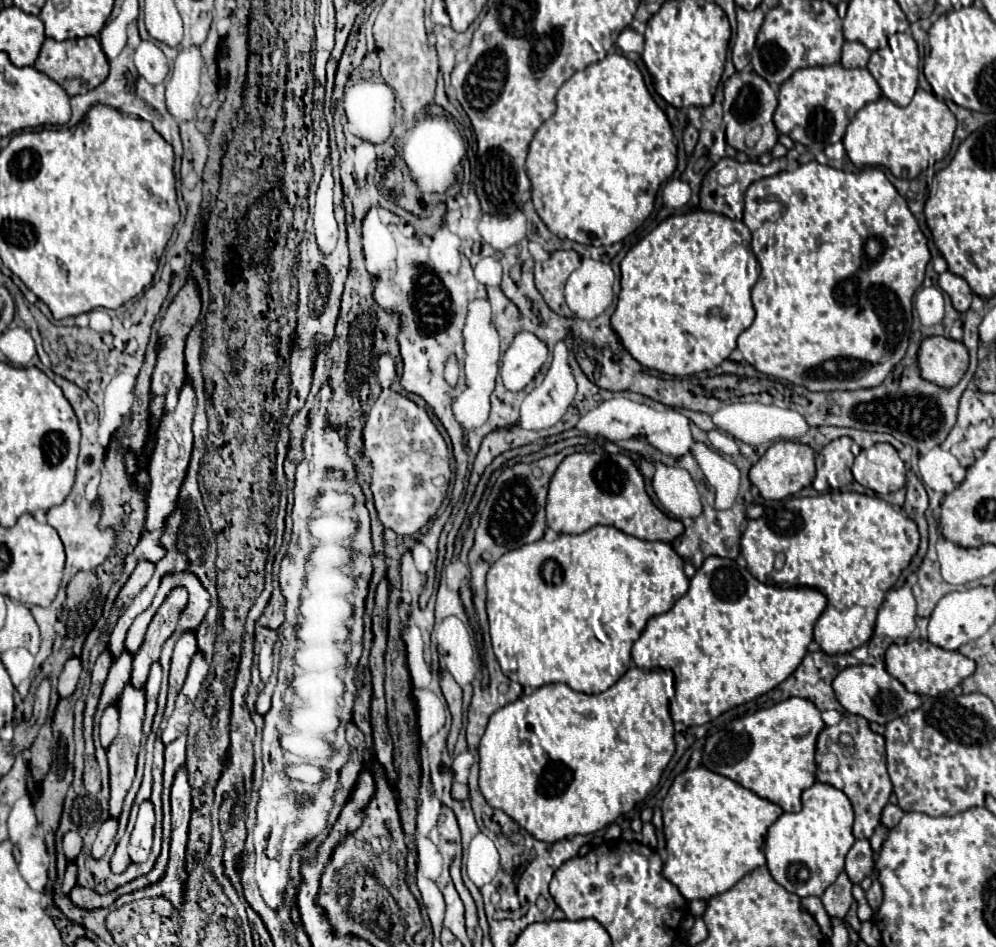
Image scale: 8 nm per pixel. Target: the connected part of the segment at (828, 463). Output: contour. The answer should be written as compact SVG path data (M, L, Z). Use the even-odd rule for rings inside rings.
M838 438L822 448L822 452L816 458L816 480L814 488L818 492L824 492L828 488L840 488L848 486L852 482L852 462L854 454L850 452L850 438Z

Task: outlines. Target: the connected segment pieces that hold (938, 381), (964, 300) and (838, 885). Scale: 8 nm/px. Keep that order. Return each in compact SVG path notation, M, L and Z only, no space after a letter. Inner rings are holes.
M928 336L918 348L920 376L936 386L952 388L968 370L968 350L962 342L944 336Z
M944 272L940 274L938 278L938 286L950 296L952 300L952 306L964 314L968 308L970 308L970 302L972 302L972 290L968 286L968 282L952 272Z
M842 872L838 876L838 880L824 892L822 904L824 904L826 912L832 918L840 918L842 920L846 916L846 912L850 910L852 902L854 902L854 898L852 898L852 882L846 876L846 872Z

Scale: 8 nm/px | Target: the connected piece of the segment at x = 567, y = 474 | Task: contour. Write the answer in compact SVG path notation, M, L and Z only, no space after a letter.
M578 452L564 458L564 462L558 466L550 482L548 500L546 500L546 522L548 522L548 528L556 530L558 534L582 534L592 526L602 524L602 526L612 526L624 534L636 536L640 540L662 540L662 542L672 542L684 532L684 526L680 520L666 516L654 506L654 502L646 494L646 486L638 466L624 454L600 456L596 452Z

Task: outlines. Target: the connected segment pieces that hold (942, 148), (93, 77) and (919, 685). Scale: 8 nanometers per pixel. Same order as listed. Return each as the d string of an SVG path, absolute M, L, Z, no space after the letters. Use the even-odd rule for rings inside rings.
M918 88L912 102L904 108L892 104L884 96L866 104L848 124L842 144L854 166L884 166L896 178L914 180L918 174L948 154L954 130L956 118L948 106L934 94Z
M48 38L40 50L40 56L34 64L36 70L46 74L48 78L56 80L68 96L84 94L88 90L94 90L98 84L102 84L108 76L108 60L100 48L100 42L96 38L76 38L76 40L64 40L56 42Z
M908 640L904 646L892 644L886 650L884 662L888 674L900 680L908 692L916 692L922 696L932 696L952 690L956 684L960 684L968 674L976 670L976 664L970 658L962 656L960 652L940 650L938 646L932 646L928 640Z

